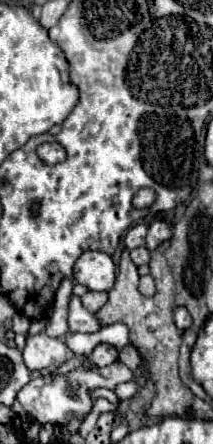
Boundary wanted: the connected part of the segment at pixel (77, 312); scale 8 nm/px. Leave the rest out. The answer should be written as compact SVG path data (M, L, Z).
M79 297L69 299L69 317L67 317L67 321L69 321L69 333L95 333L103 327L101 321L95 317L95 313L91 313L83 307Z

